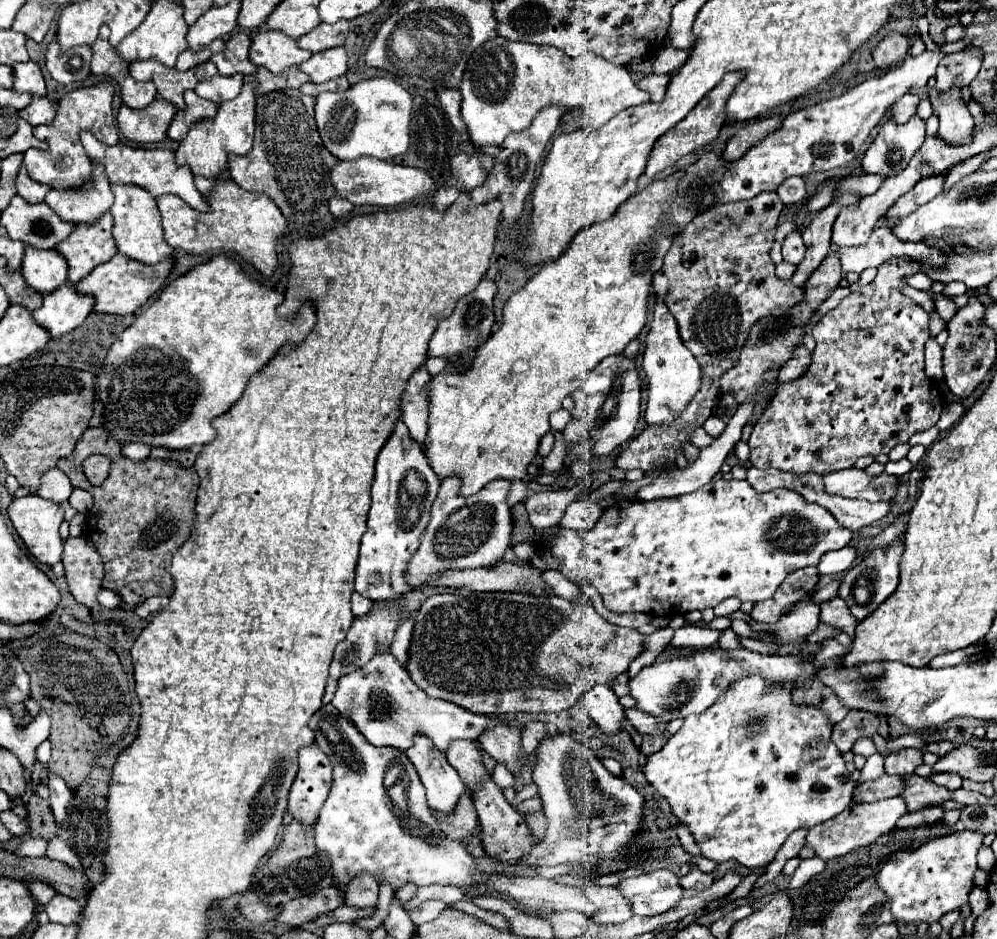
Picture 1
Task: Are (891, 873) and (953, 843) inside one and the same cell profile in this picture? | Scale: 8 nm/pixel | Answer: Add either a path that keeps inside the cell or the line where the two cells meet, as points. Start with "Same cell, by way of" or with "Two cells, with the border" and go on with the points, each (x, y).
Same cell, by way of (899, 871)

